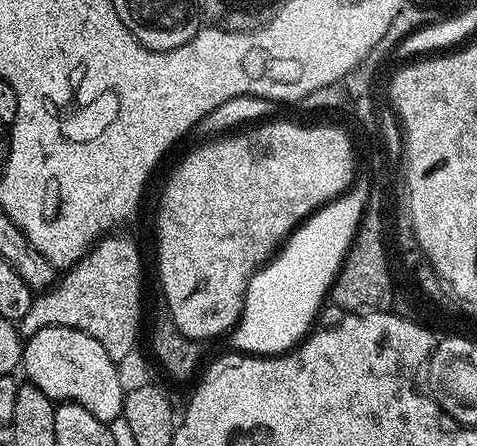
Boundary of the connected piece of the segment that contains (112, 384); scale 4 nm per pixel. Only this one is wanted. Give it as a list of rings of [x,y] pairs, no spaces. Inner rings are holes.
[[[75,327],[40,329],[40,333],[31,335],[25,340],[20,367],[23,372],[26,370],[25,378],[35,383],[40,393],[44,393],[49,399],[58,403],[84,405],[84,409],[88,409],[92,417],[104,421],[107,425],[123,414],[124,388],[120,385],[117,362],[112,357],[108,357],[104,345],[100,345],[96,337],[88,337],[88,333],[80,333],[80,329]]]

